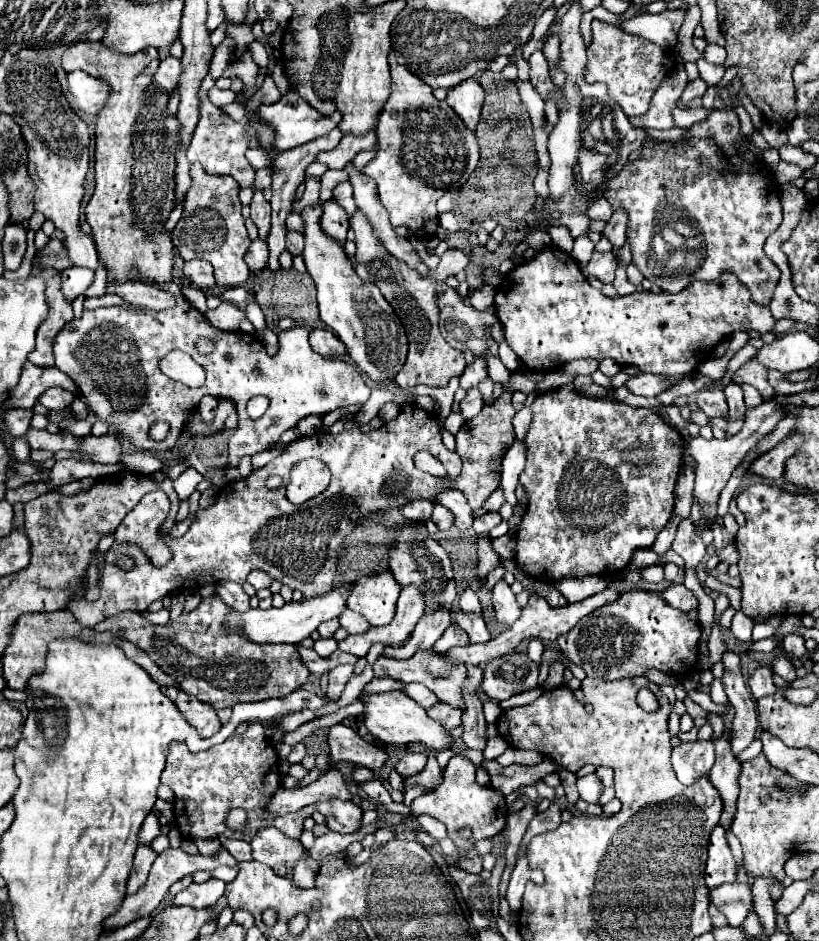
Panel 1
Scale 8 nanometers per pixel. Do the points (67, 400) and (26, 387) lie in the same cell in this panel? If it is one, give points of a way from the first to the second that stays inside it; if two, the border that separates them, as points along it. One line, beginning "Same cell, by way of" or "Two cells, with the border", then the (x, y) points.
Two cells, with the border (39, 402), (38, 399), (43, 395), (43, 392), (46, 392), (53, 386), (62, 386), (64, 389), (78, 393)

